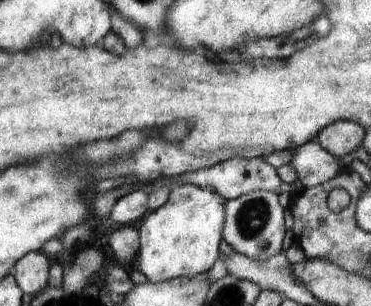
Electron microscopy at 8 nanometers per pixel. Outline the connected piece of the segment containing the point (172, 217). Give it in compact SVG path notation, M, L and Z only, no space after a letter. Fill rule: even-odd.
M182 184L172 190L169 200L160 209L150 211L138 226L141 233L141 252L138 255L137 268L154 283L167 282L178 278L198 278L208 273L222 255L222 243L225 239L228 219L228 203L220 192L207 190L196 184Z

